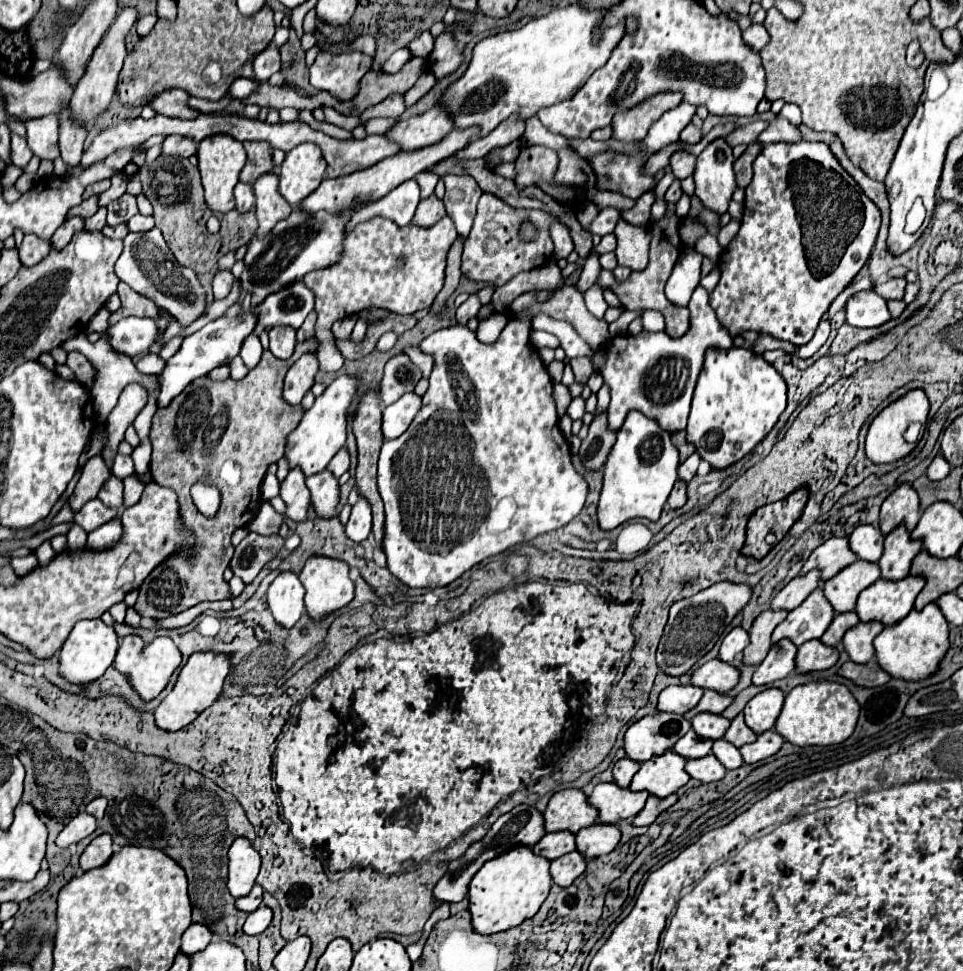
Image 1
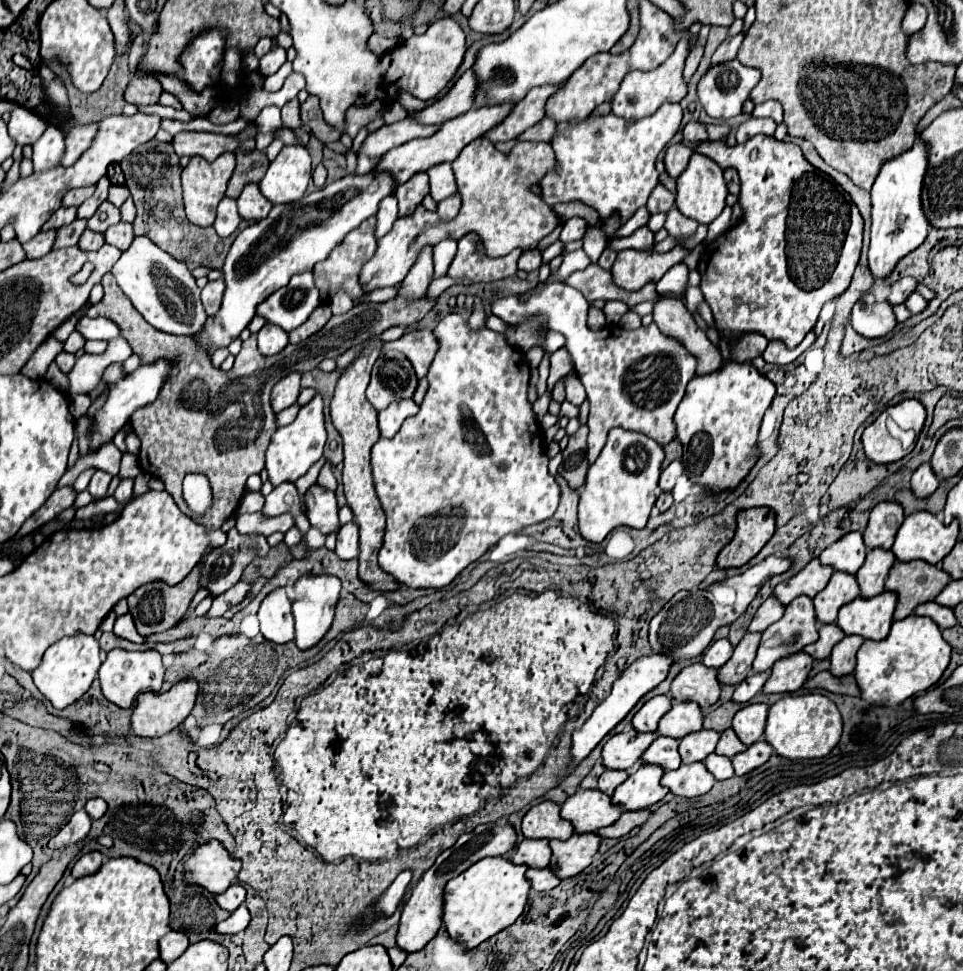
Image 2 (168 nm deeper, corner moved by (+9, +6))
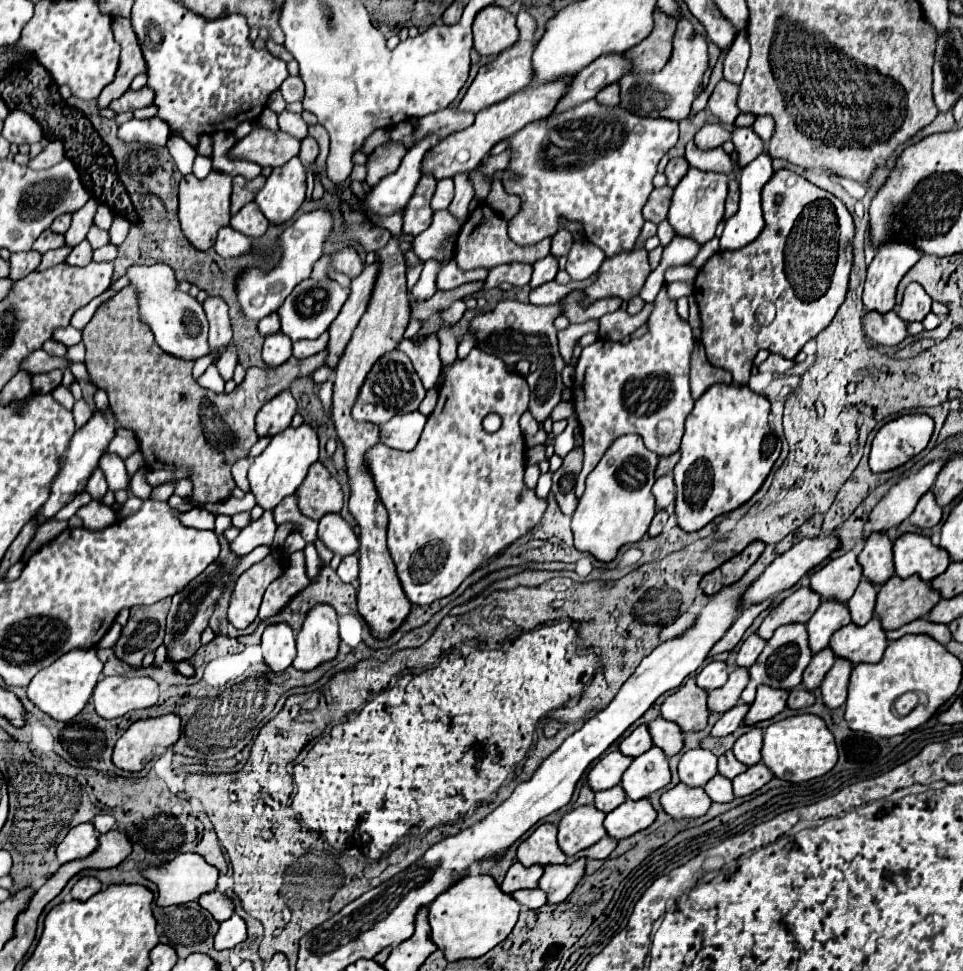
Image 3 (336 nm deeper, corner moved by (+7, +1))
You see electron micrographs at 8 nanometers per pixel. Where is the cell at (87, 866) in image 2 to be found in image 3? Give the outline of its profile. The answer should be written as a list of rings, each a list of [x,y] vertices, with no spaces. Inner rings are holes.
[[[82,878],[80,882],[76,882],[76,886],[72,888],[72,898],[74,900],[88,900],[90,896],[94,896],[96,892],[102,890],[102,884],[96,878]]]

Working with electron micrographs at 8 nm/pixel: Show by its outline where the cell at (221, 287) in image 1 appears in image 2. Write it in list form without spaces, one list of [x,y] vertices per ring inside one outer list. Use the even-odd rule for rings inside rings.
[[[224,279],[208,281],[208,285],[202,289],[202,305],[208,315],[214,315],[222,303],[222,293],[224,293]]]

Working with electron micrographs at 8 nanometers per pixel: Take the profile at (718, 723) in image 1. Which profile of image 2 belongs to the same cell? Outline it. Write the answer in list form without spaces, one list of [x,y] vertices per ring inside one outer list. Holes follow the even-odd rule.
[[[700,729],[684,739],[680,739],[680,755],[682,763],[692,763],[692,761],[704,761],[706,755],[710,755],[720,739],[720,733],[714,729]]]

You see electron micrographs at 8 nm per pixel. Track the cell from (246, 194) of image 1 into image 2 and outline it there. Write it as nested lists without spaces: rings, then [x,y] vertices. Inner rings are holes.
[[[224,195],[224,199],[218,205],[218,217],[214,221],[214,227],[220,237],[228,237],[240,223],[240,213],[234,197]]]

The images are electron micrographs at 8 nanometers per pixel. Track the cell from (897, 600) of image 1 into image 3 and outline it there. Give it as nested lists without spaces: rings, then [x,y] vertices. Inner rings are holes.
[[[876,616],[864,628],[856,628],[854,624],[844,626],[830,640],[830,650],[834,656],[850,660],[854,666],[862,662],[880,662],[886,646],[886,632],[880,628],[880,620],[876,620]]]

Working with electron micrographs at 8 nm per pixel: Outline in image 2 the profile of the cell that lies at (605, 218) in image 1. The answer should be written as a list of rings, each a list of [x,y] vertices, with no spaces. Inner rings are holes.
[[[572,217],[562,225],[562,233],[560,233],[560,241],[568,243],[574,239],[582,239],[584,233],[588,229],[588,223],[582,217]]]

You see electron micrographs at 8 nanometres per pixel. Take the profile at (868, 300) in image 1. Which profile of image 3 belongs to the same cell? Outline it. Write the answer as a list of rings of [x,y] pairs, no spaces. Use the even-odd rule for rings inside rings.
[[[894,310],[888,312],[888,316],[876,316],[876,312],[868,312],[868,316],[862,318],[862,324],[866,338],[880,346],[898,346],[908,336],[904,320],[900,320]]]

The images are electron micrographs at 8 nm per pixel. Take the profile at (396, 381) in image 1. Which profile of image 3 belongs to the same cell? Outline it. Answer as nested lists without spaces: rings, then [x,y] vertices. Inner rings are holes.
[[[392,350],[384,356],[380,356],[378,362],[368,372],[368,376],[366,376],[366,380],[364,380],[360,392],[358,392],[358,398],[352,406],[352,418],[382,426],[392,416],[408,414],[408,412],[418,410],[420,402],[424,400],[424,394],[426,394],[426,390],[420,384],[420,378],[416,376],[408,356],[402,354],[400,350]]]

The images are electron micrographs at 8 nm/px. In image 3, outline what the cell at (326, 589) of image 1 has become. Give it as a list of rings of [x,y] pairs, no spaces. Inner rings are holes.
[[[316,606],[308,612],[302,630],[296,636],[298,654],[292,662],[296,670],[310,672],[336,658],[340,646],[338,616],[334,608]]]

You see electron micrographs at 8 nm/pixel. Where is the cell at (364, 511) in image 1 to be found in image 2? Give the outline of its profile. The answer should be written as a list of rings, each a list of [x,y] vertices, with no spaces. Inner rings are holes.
[[[350,521],[338,529],[336,555],[340,555],[340,559],[358,557],[358,525],[356,525],[356,521]]]

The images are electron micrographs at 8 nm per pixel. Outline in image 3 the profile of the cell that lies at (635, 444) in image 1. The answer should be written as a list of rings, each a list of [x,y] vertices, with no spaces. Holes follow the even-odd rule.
[[[636,434],[622,436],[608,448],[598,466],[588,474],[586,490],[572,516],[574,548],[578,552],[592,554],[600,562],[612,562],[622,546],[638,542],[648,532],[656,514],[656,504],[650,492],[656,464],[658,456],[648,452]]]

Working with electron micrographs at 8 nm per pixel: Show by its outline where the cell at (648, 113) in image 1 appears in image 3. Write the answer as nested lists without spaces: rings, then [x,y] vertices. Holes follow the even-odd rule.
[[[682,18],[676,26],[672,40],[672,56],[660,72],[628,74],[620,80],[624,110],[646,118],[668,118],[674,122],[684,120],[690,114],[690,104],[702,92],[702,78],[708,70],[708,42],[694,30],[690,20]]]

